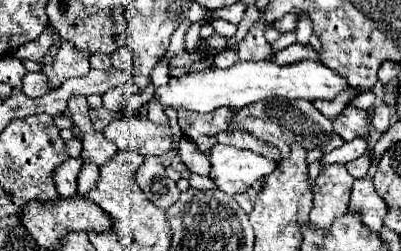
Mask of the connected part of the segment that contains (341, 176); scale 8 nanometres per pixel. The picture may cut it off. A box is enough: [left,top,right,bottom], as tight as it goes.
[311,164,353,230]

